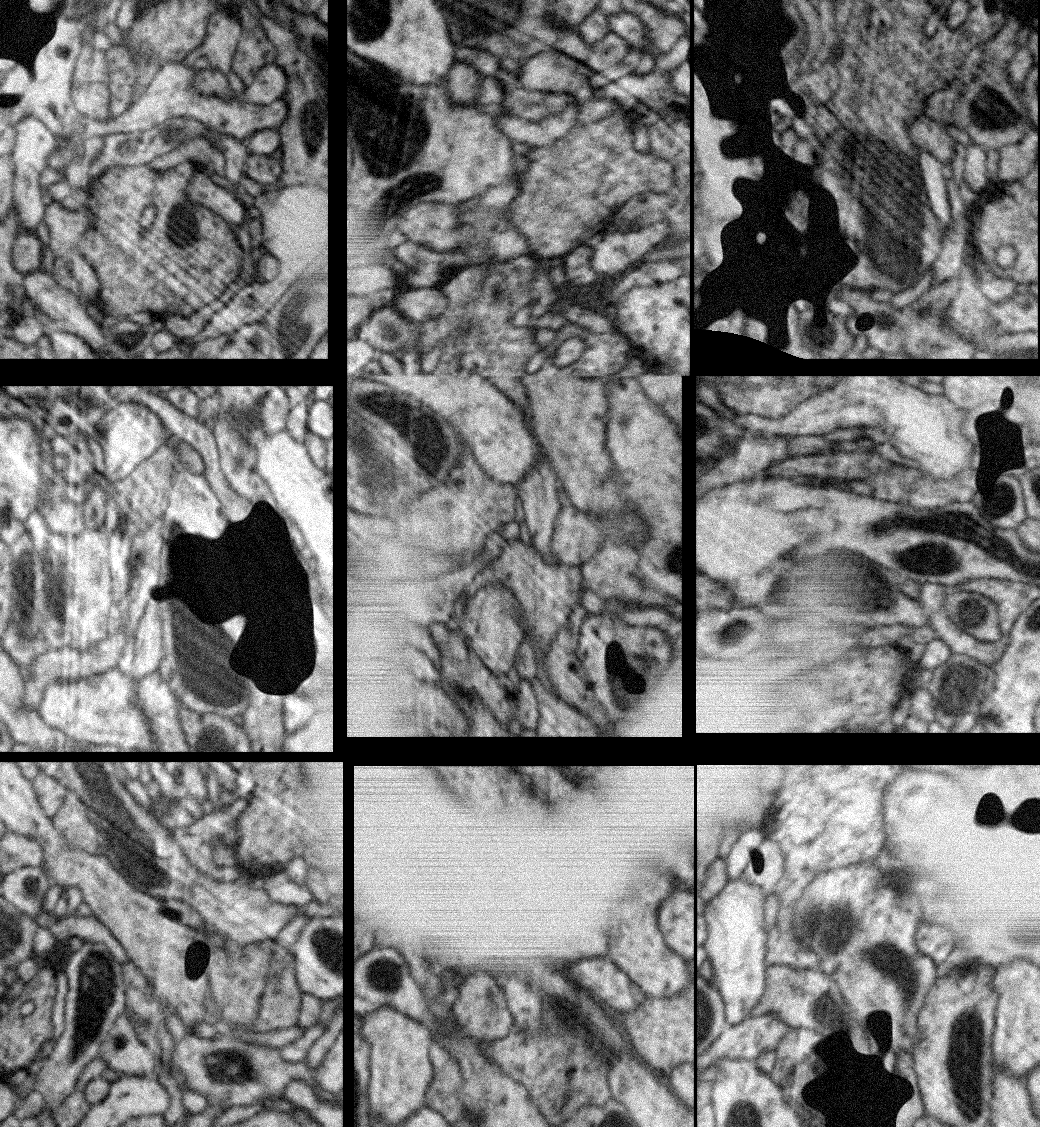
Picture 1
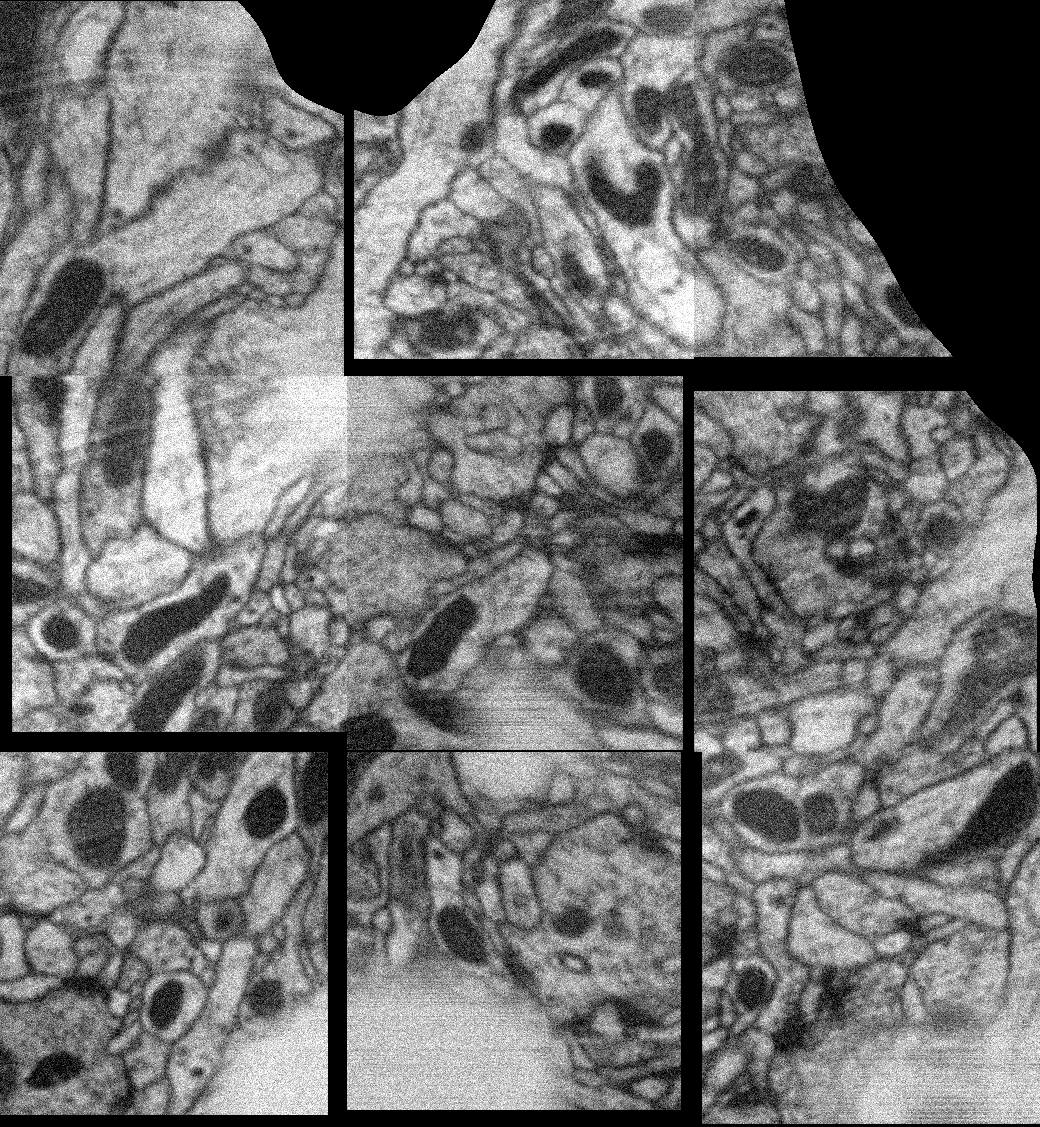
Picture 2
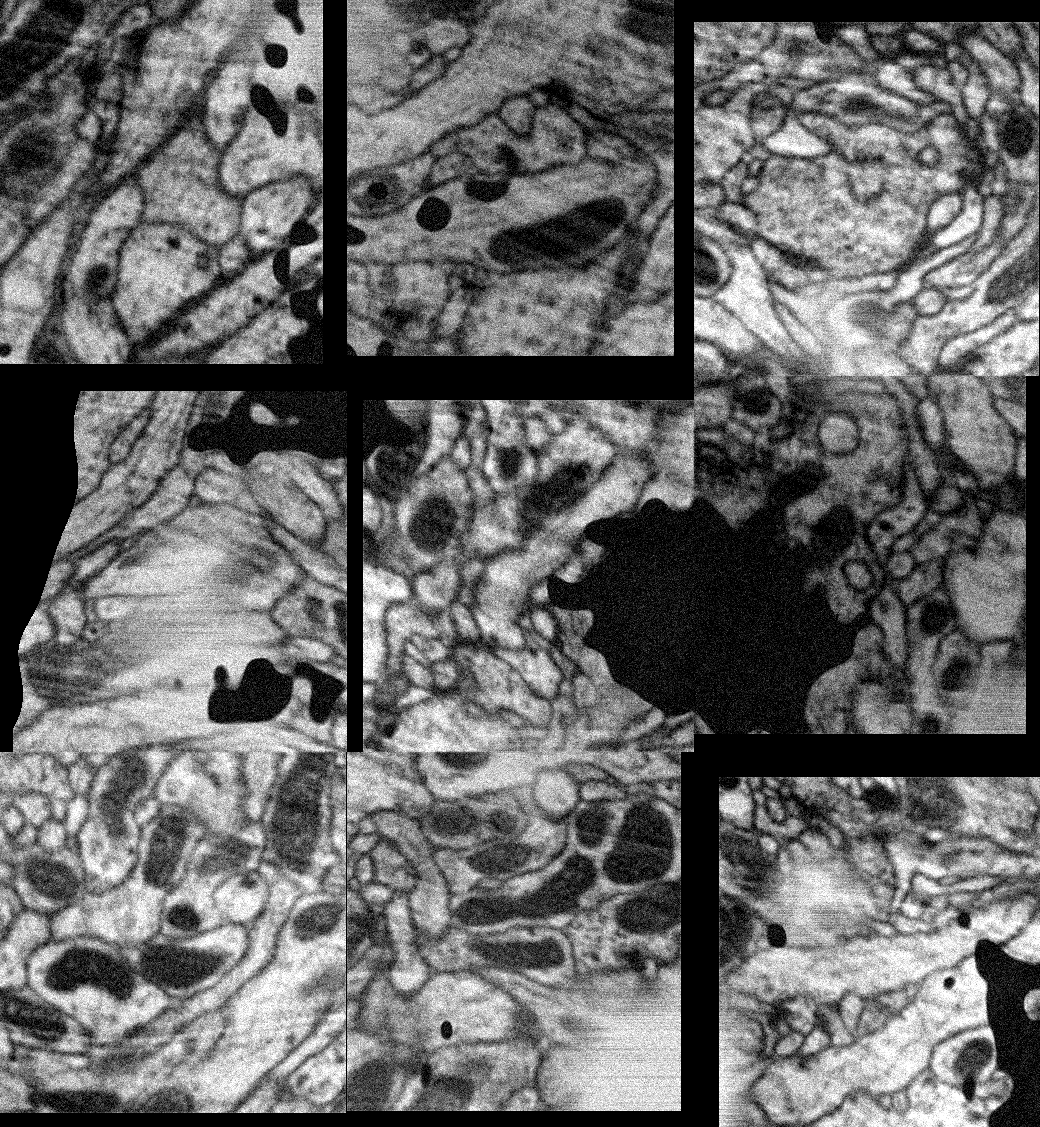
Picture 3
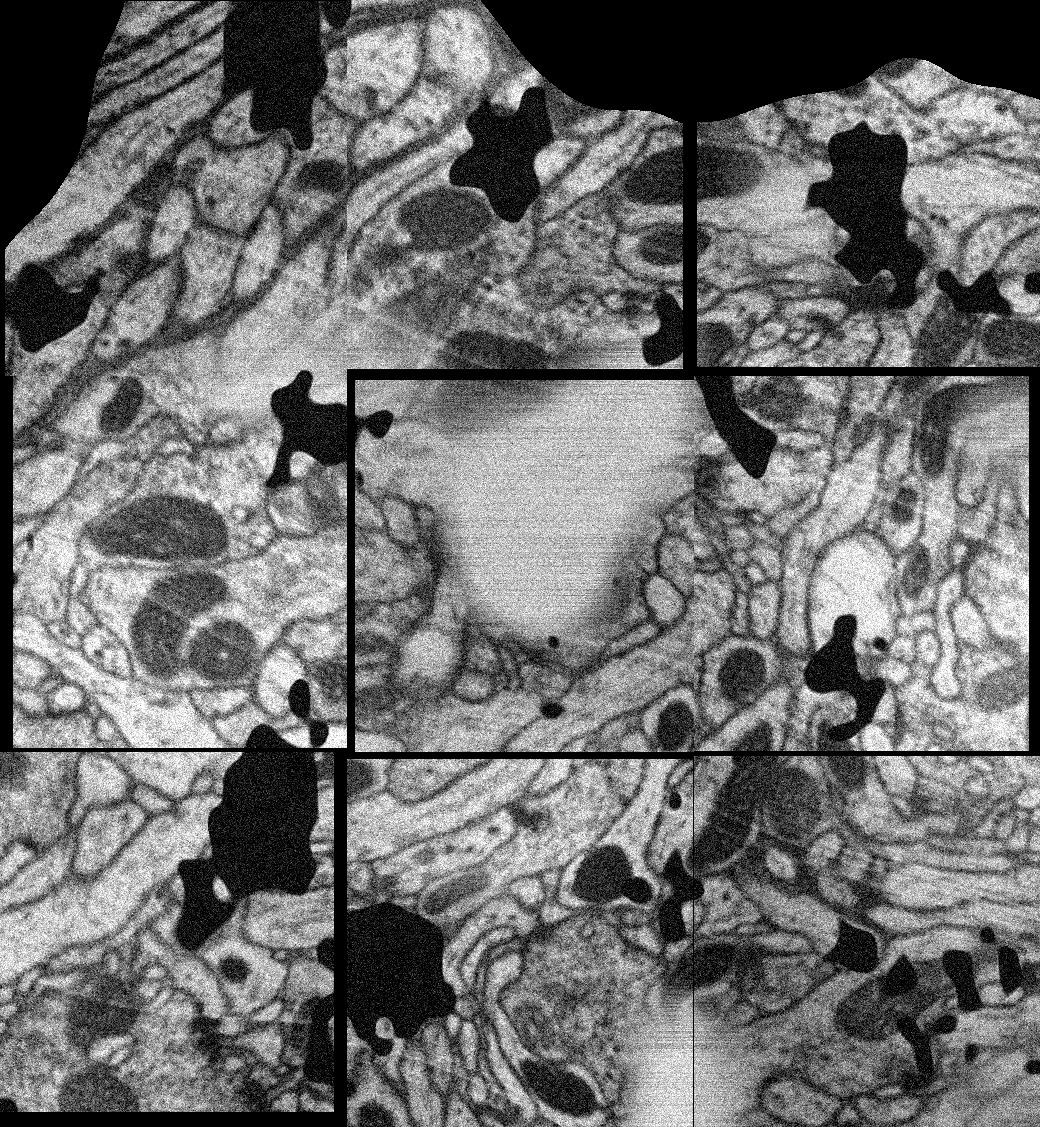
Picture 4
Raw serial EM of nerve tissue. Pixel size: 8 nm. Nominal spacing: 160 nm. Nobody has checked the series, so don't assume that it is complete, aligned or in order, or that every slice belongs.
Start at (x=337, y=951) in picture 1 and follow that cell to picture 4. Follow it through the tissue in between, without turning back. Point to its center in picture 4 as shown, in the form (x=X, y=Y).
(x=101, y=834)

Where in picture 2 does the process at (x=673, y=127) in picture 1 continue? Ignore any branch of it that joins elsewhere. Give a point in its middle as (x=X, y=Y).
(x=372, y=491)

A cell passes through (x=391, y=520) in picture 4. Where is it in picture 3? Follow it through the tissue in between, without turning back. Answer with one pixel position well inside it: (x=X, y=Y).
(x=429, y=900)

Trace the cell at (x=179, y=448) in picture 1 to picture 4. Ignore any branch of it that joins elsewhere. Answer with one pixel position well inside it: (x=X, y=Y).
(x=800, y=1104)

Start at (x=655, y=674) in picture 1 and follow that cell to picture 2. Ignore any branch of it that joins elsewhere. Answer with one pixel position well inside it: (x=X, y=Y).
(x=364, y=151)

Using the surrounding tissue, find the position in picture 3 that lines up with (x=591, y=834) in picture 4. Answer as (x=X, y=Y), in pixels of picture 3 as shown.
(x=895, y=352)

